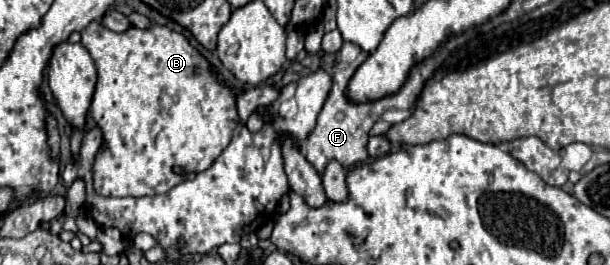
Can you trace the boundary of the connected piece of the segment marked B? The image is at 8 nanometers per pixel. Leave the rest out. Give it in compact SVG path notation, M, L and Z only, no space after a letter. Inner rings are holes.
M92 21L86 27L82 45L88 49L98 69L92 117L104 135L104 145L94 161L94 189L100 195L142 197L166 193L182 183L186 173L206 171L206 167L210 167L210 163L214 163L214 159L228 147L238 123L234 93L216 81L208 61L182 33L164 25L152 25L148 29L128 27L122 33L114 33L100 21ZM176 167L184 173L176 173Z

